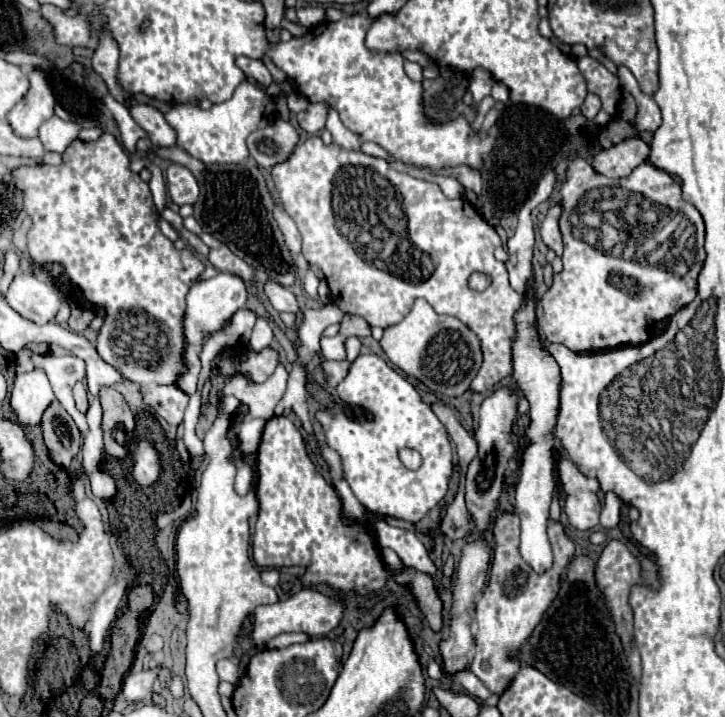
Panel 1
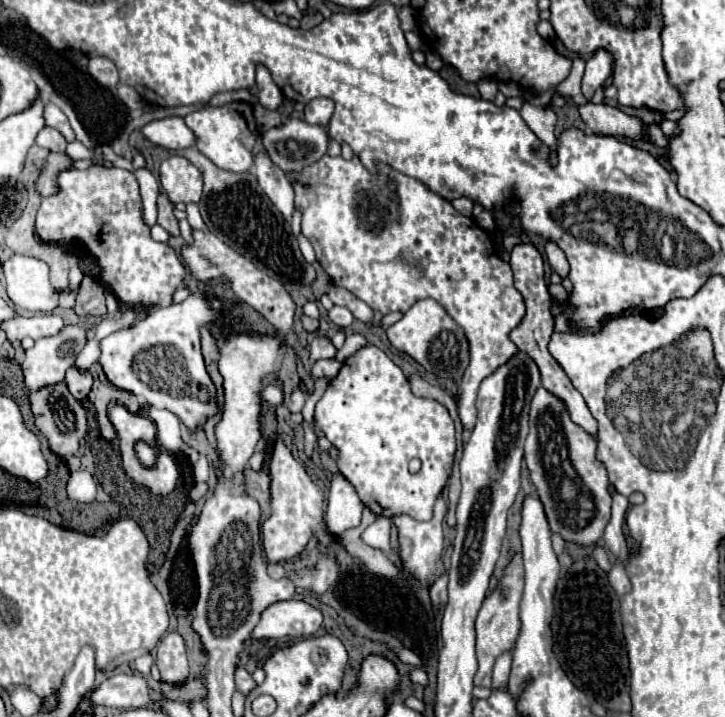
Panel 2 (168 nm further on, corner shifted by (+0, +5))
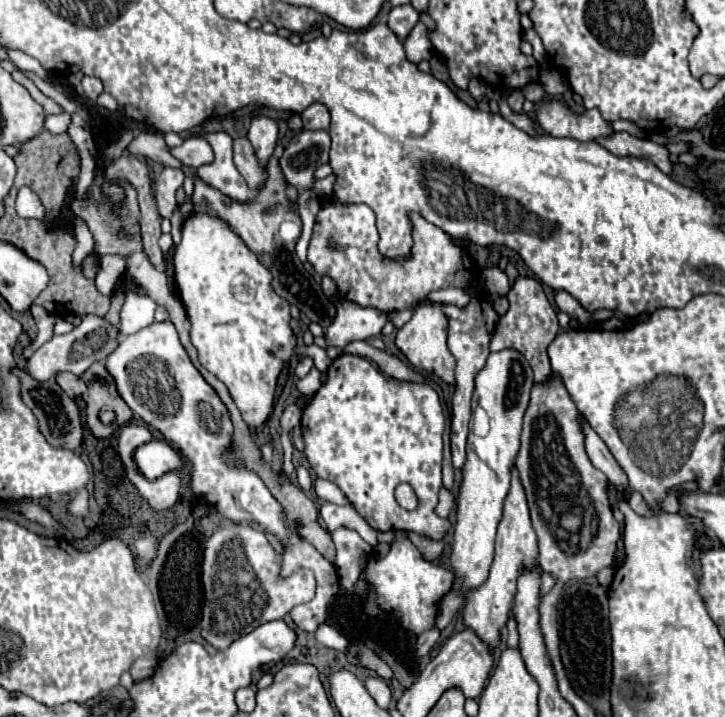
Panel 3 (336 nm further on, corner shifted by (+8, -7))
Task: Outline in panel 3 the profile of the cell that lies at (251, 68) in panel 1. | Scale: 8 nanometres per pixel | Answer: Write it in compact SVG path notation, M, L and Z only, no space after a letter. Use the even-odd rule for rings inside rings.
M266 116L252 118L248 140L252 142L262 166L266 166L266 160L270 158L270 154L276 146L276 138L278 138L278 126L272 118L266 118Z

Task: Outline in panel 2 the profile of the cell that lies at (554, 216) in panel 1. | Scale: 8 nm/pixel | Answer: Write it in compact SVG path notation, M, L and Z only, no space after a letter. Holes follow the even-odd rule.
M546 242L546 254L548 254L550 266L554 268L554 272L556 272L560 278L568 278L570 266L568 266L568 260L566 260L564 252L562 252L554 242Z

